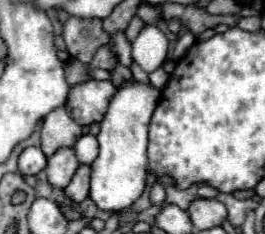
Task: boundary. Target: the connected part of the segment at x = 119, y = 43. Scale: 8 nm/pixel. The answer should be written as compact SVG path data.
M116 33L116 37L112 39L112 43L114 43L114 51L116 51L118 61L120 61L124 67L130 67L130 65L132 65L130 43L128 43L128 39L124 37L124 33Z

